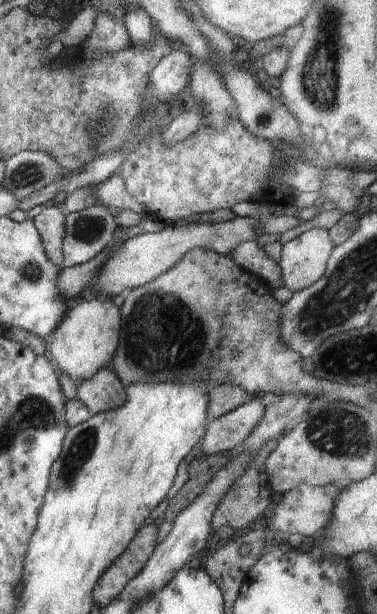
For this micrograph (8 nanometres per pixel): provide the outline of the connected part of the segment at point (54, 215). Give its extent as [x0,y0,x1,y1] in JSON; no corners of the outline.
[33,206,66,267]

